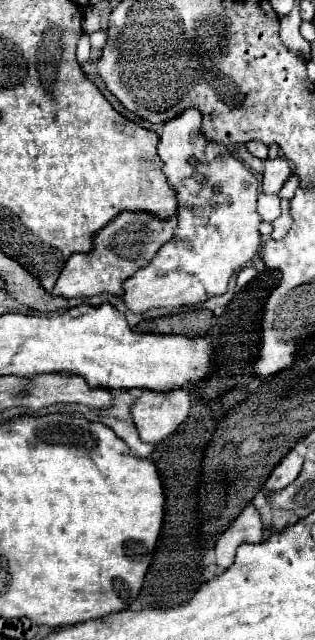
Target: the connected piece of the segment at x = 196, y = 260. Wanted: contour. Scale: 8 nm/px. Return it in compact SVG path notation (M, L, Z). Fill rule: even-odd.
M187 109L179 117L165 123L159 141L159 157L163 161L167 183L177 191L177 227L173 239L159 249L155 259L123 283L123 299L133 313L145 313L151 307L197 305L209 297L223 295L227 291L229 277L253 261L261 247L261 217L257 213L259 181L239 159L231 155L227 147L209 143L201 135L201 113L197 109Z

